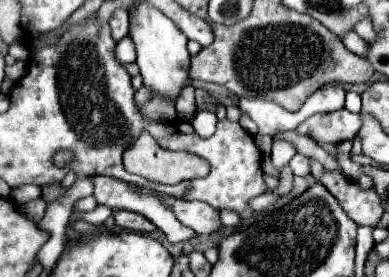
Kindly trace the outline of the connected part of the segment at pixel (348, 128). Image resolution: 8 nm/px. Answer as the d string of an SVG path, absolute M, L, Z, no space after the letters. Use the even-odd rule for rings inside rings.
M346 108L330 114L314 114L308 120L304 120L296 132L310 136L318 144L340 144L346 140L354 140L356 134L362 128L360 114L346 112Z

